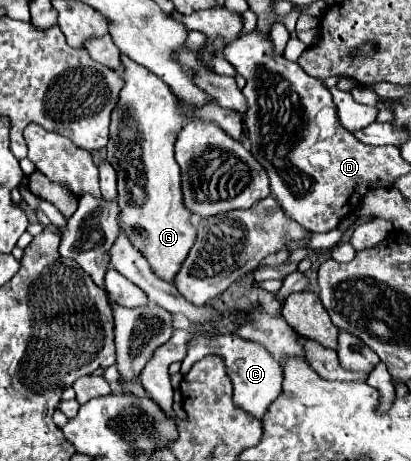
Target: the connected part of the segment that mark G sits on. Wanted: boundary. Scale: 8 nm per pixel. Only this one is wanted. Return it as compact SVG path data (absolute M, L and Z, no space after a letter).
M122 55L126 69L124 89L120 91L118 107L112 113L108 163L118 173L118 207L120 227L130 235L132 245L148 259L158 277L172 281L190 247L196 239L196 229L190 225L190 213L184 207L180 189L180 169L174 159L174 143L182 125L192 119L206 119L220 125L230 137L240 139L242 115L228 111L218 103L190 107L182 103L170 87L146 67Z

